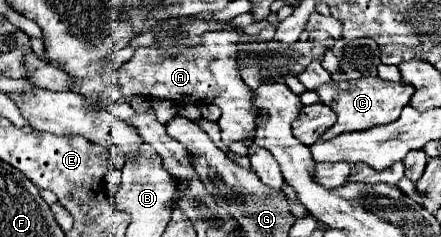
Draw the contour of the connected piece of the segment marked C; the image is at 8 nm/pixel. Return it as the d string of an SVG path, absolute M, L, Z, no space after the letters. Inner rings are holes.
M364 77L360 81L350 81L350 83L322 85L318 89L318 97L338 117L338 121L328 131L322 133L322 139L328 139L328 137L334 137L336 133L366 131L366 129L370 129L374 125L384 125L384 123L396 121L396 117L400 117L402 107L408 105L408 101L412 97L412 85L382 81L378 77Z

